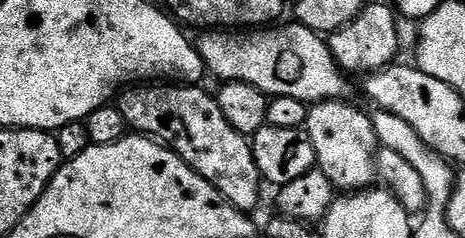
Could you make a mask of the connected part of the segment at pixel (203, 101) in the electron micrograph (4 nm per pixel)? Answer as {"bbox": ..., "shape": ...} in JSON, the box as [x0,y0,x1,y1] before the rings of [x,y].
{"bbox":[116,82,264,213],"shape":[[[150,82],[145,86],[123,87],[117,93],[116,107],[130,126],[134,126],[138,116],[146,116],[147,133],[162,132],[161,143],[169,146],[189,168],[200,173],[233,208],[253,213],[264,189],[262,175],[256,166],[254,145],[236,131],[228,118],[224,118],[213,95],[198,86],[181,82]]]}

